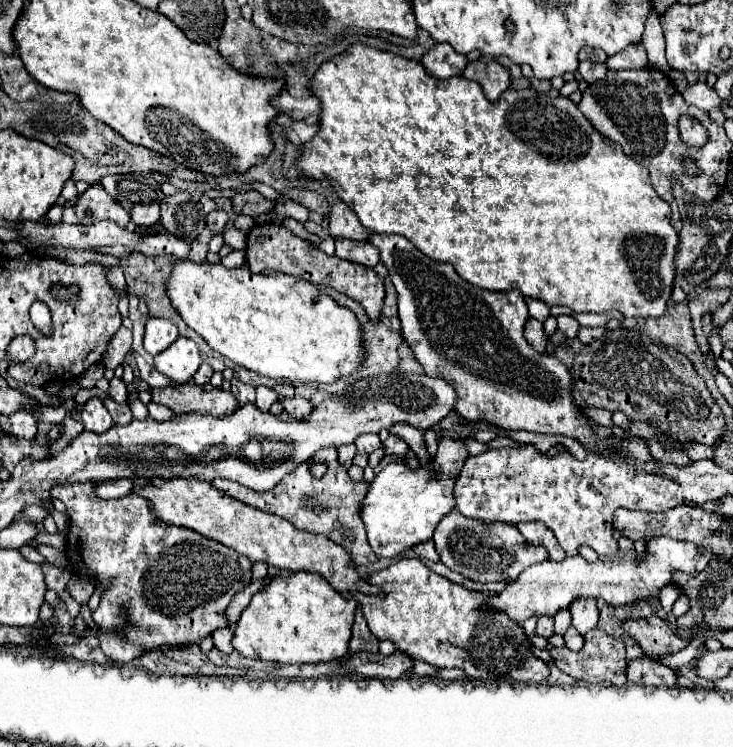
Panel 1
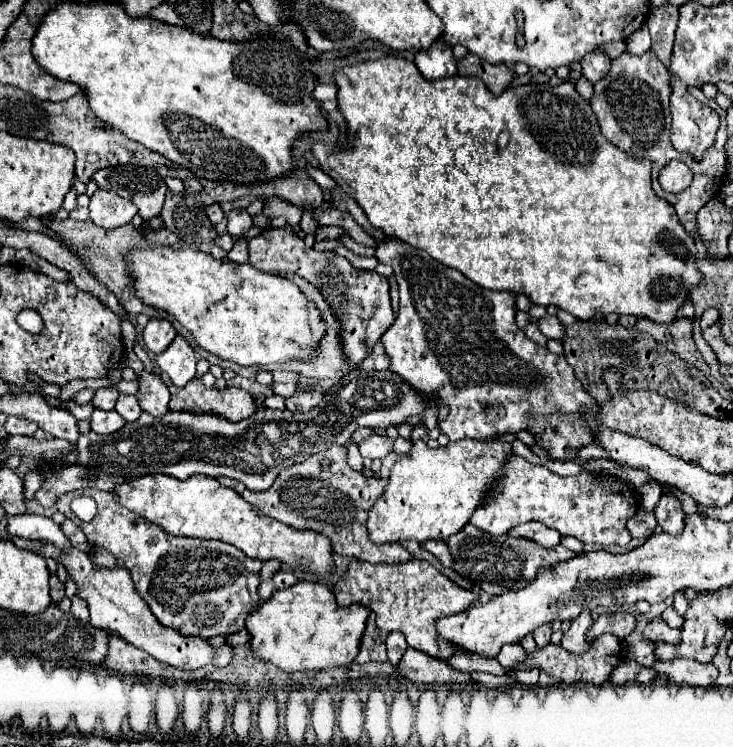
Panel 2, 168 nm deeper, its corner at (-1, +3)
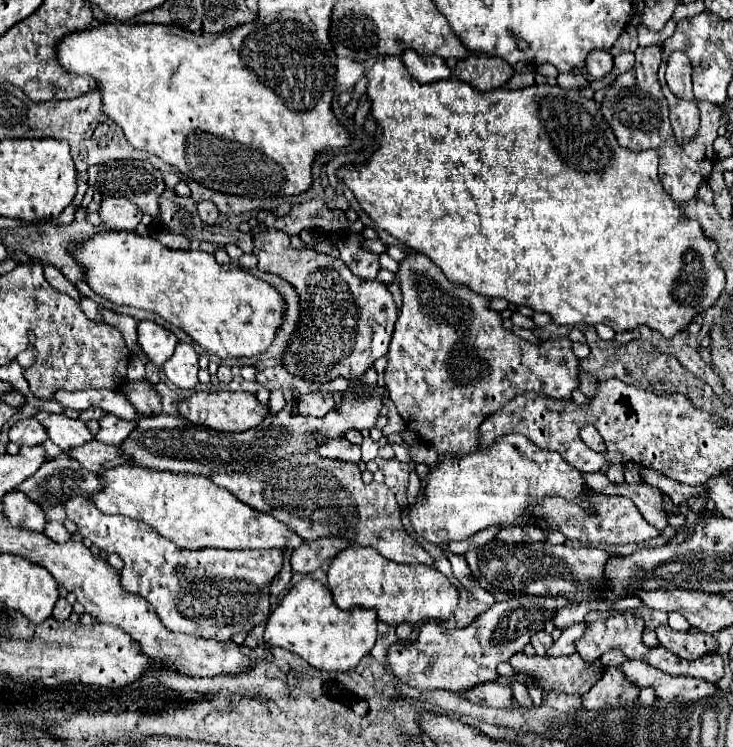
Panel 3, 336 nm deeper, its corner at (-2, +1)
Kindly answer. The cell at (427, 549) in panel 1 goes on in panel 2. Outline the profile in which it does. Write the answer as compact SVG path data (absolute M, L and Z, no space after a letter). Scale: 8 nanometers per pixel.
M428 540L422 544L430 554L434 554L444 566L452 566L452 554L448 550L448 544L444 540Z

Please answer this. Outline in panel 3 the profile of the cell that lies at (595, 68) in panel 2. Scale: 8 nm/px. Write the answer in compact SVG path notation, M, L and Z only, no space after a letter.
M593 50L585 60L585 70L591 80L601 80L613 68L613 56L605 50Z

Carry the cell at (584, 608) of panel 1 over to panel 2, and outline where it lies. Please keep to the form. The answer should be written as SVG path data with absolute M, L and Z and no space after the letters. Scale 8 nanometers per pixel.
M584 610L578 618L572 620L570 630L564 632L560 646L562 646L564 650L568 650L568 652L574 652L574 654L586 652L586 650L588 650L588 644L586 644L586 640L584 640L584 634L586 634L586 630L588 630L590 626L592 626L590 612Z

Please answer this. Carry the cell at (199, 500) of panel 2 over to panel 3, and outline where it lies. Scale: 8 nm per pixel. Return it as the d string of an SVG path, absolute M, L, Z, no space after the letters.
M115 466L101 476L103 490L93 494L93 504L105 514L123 514L149 524L159 536L175 542L179 548L227 548L227 550L297 550L303 540L283 522L245 506L221 490L207 476L173 474L159 470L141 470L133 466Z

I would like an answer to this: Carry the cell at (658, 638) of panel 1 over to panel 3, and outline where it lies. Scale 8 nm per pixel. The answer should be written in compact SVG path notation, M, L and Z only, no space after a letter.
M663 624L655 628L659 644L673 654L679 654L685 660L697 660L701 654L717 650L717 640L709 634L691 634L691 632L677 632L671 626Z

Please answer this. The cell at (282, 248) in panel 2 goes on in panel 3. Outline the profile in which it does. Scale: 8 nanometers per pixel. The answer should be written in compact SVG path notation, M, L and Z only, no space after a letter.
M265 230L253 236L255 250L253 254L259 258L259 270L277 274L291 282L303 302L303 324L297 330L297 336L291 340L283 364L295 376L301 376L311 382L329 382L335 378L361 378L365 370L381 356L387 354L389 342L393 336L393 328L397 322L397 306L389 288L379 280L363 280L351 274L351 270L339 258L331 258L327 254L317 254L315 250L295 250L289 242L291 238L281 230Z

